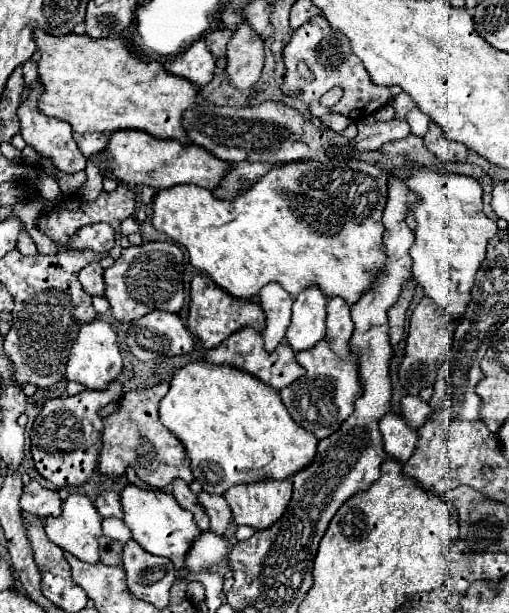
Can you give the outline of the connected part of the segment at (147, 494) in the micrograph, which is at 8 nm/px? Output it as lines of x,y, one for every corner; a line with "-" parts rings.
133,484
125,486
125,490
121,494
121,504
123,504
123,512
125,512
123,522
131,528
133,540
139,542
149,554
169,558
175,564
175,570
183,570
185,568
185,554
187,554
187,550
191,550
193,542
201,534
201,530
197,530
193,514
185,512
177,504
173,494
141,490

